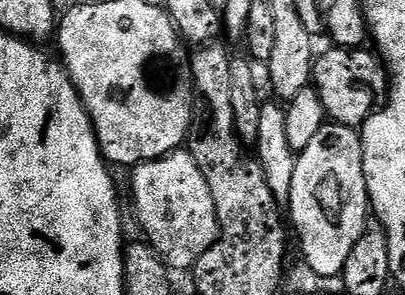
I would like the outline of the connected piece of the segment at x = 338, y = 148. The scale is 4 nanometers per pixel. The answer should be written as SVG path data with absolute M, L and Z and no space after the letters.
M325 124L313 136L309 148L298 151L289 209L294 237L299 237L303 249L302 261L318 276L342 275L345 260L349 260L353 244L361 240L361 232L369 221L363 140L356 127Z

